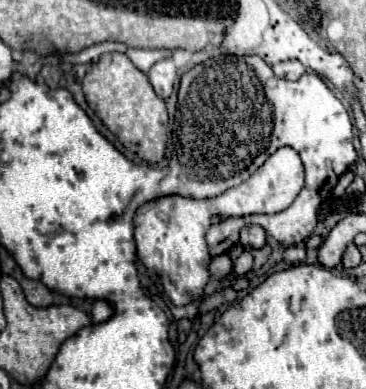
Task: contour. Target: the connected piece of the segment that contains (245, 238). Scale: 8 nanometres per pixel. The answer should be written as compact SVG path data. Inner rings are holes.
M248 224L242 228L240 232L240 242L244 246L252 246L252 248L262 248L266 244L266 232L262 226L258 224Z

